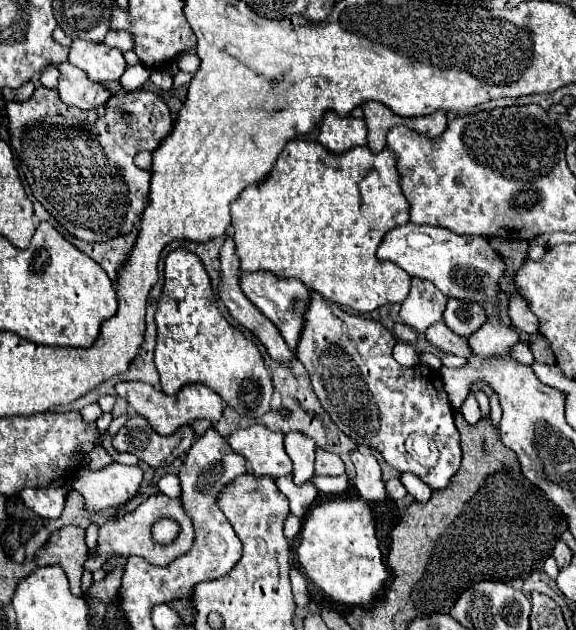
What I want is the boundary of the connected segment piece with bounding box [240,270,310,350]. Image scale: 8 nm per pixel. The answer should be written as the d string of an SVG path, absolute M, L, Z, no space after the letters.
M258 270L258 272L240 272L240 288L248 296L248 300L268 318L276 324L280 334L284 336L286 344L294 350L302 326L302 314L308 306L310 292L302 282L296 282L296 278L280 278L268 270Z

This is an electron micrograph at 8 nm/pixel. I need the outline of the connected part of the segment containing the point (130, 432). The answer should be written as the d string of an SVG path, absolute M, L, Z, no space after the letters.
M132 416L114 436L114 448L118 452L130 452L148 466L158 468L184 456L194 440L196 434L190 426L180 426L174 434L162 436L146 422L146 418Z

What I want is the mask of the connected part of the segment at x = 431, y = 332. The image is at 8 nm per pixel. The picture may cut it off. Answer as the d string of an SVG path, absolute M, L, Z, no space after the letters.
M438 322L438 324L432 324L426 332L426 340L436 346L438 350L442 352L448 352L448 354L456 354L456 356L462 356L466 360L472 358L472 348L468 344L466 338L454 334L452 330L448 330L448 326L444 322Z

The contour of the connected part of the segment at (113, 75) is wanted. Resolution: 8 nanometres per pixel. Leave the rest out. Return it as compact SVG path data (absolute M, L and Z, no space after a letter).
M74 40L70 46L68 62L82 68L94 82L120 80L126 70L126 60L118 48L106 44L94 44L86 40Z

